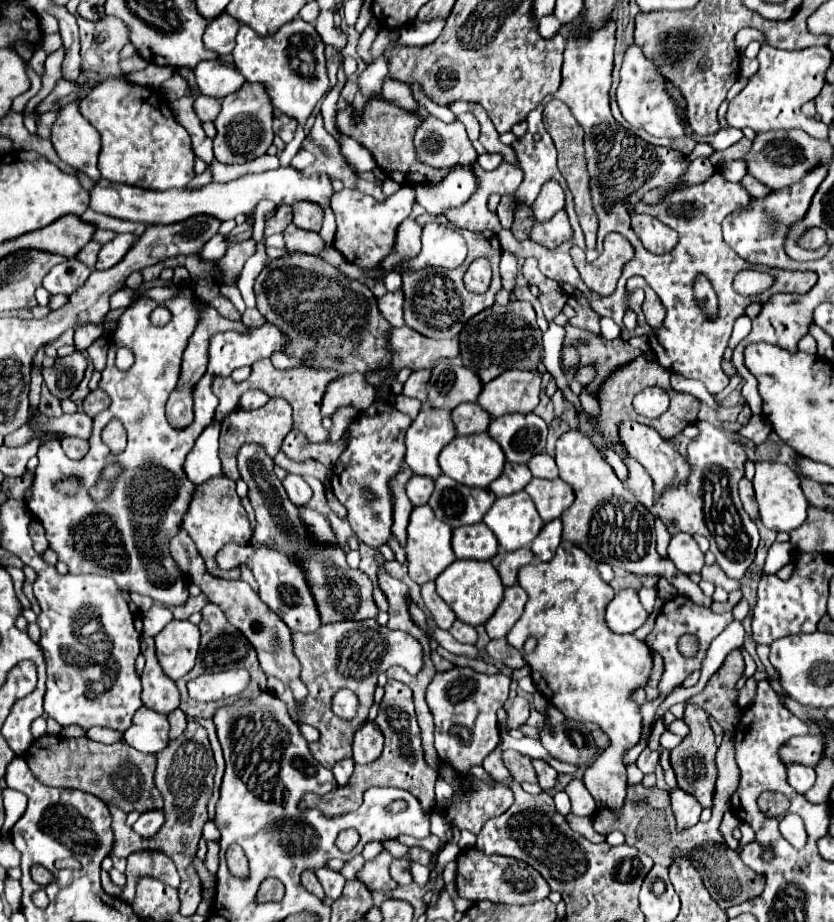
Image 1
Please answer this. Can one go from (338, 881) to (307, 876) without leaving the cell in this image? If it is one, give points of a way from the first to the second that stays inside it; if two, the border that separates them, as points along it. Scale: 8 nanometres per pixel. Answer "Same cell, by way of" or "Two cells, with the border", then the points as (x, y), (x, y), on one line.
Two cells, with the border (315, 870), (316, 877), (320, 880), (320, 883), (322, 884), (325, 896)

